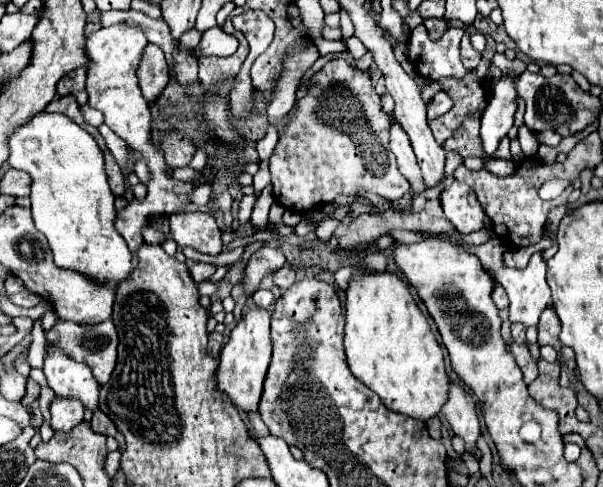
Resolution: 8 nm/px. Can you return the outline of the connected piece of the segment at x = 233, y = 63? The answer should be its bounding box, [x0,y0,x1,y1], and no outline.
[199,16,248,85]

